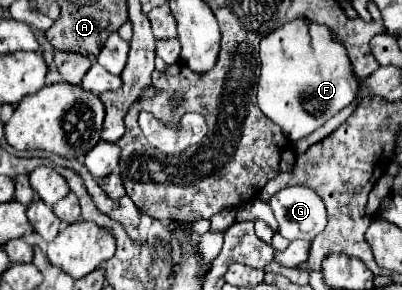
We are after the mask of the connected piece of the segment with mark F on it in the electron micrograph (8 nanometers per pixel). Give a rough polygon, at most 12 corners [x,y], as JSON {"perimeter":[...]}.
{"perimeter":[[294,20],[259,44],[258,106],[290,142],[356,94],[332,32]]}

